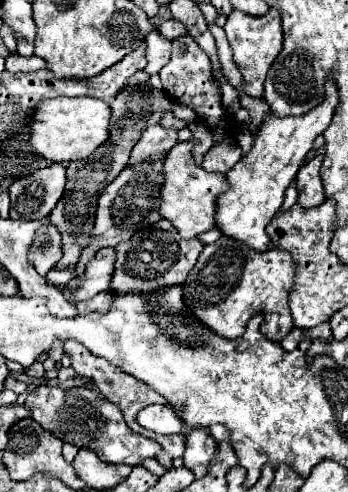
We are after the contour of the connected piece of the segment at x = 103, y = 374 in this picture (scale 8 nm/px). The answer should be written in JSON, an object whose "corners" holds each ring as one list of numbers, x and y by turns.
{"corners":[[67,340,67,342,65,342,65,348,71,352,71,362,73,362,71,366,73,366,73,370,75,370,77,374,81,374,81,376,89,376,89,378,95,380,97,390,99,390,109,402,113,402,113,404,117,404,117,406,121,408,121,412,123,412,123,416,125,416,125,422,127,422,127,426,129,426,133,432,137,432,137,434,145,434,145,428,139,428,139,426,135,424,135,416,137,416,137,412,139,412,143,406,159,404,159,402,171,406,169,400,165,400,165,398,163,398,161,394,157,394,153,388,145,386,141,380,129,376,127,372,123,372,123,370,119,370,119,368,107,364,107,360,93,356,93,354,91,354,85,346,81,346,79,342,75,342,75,340]]}

